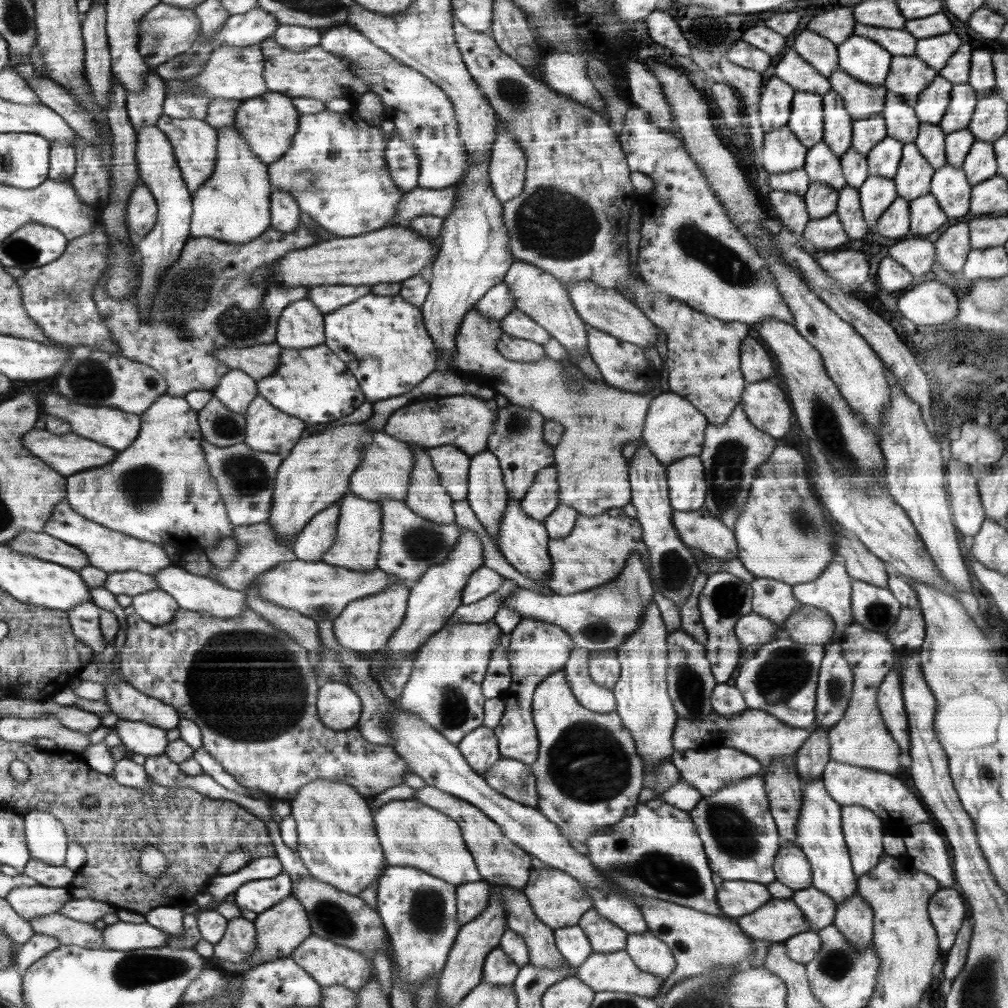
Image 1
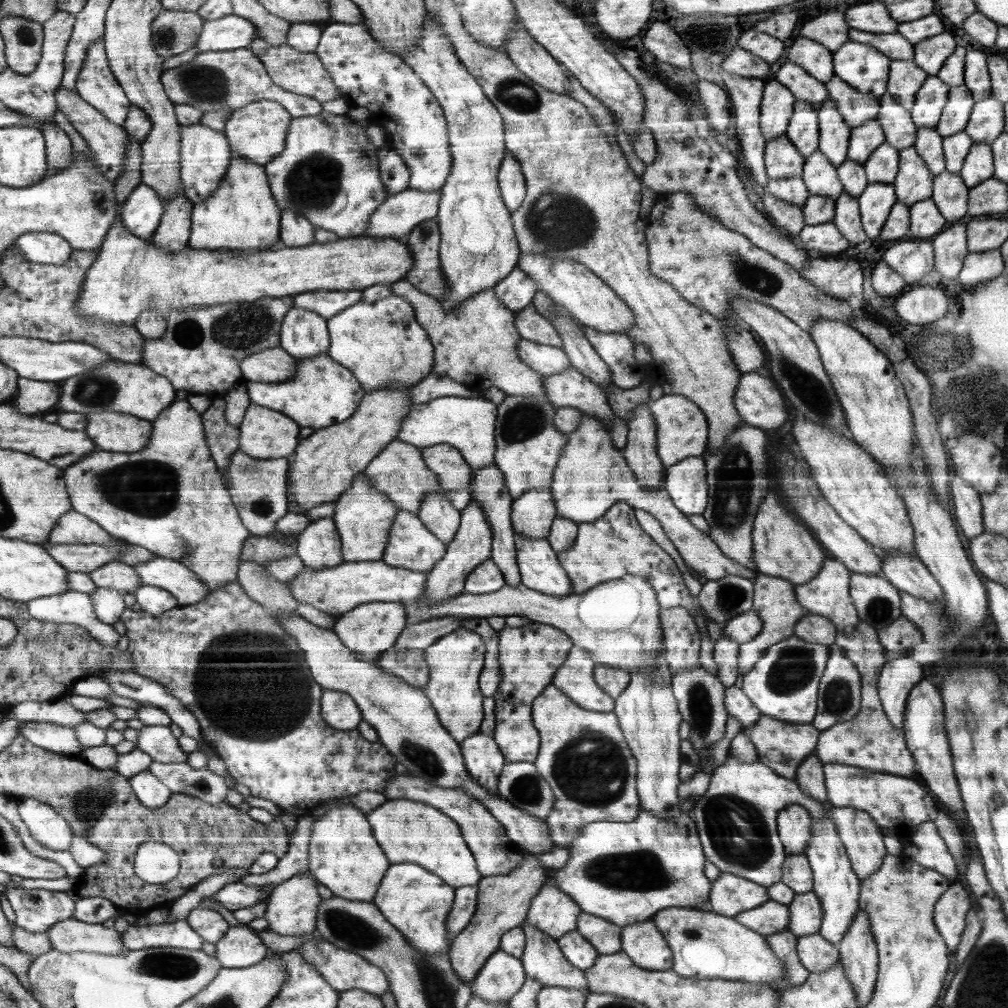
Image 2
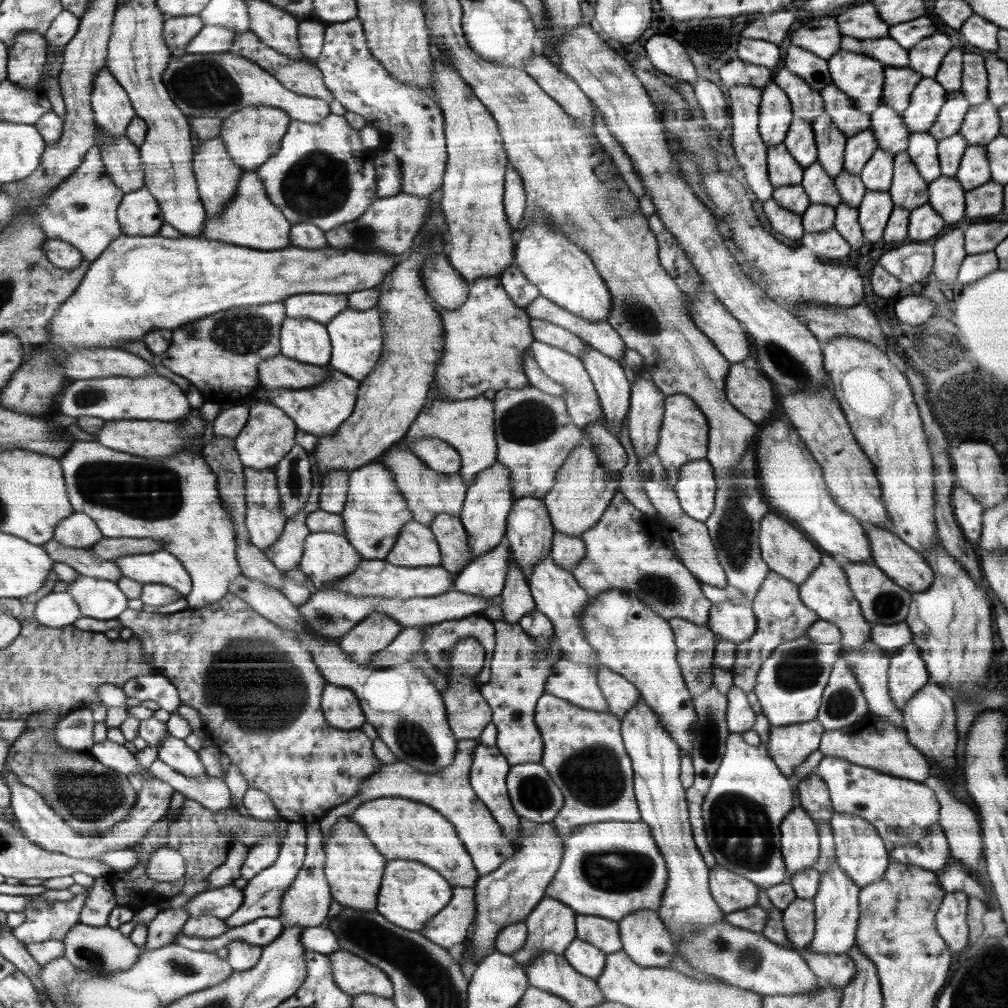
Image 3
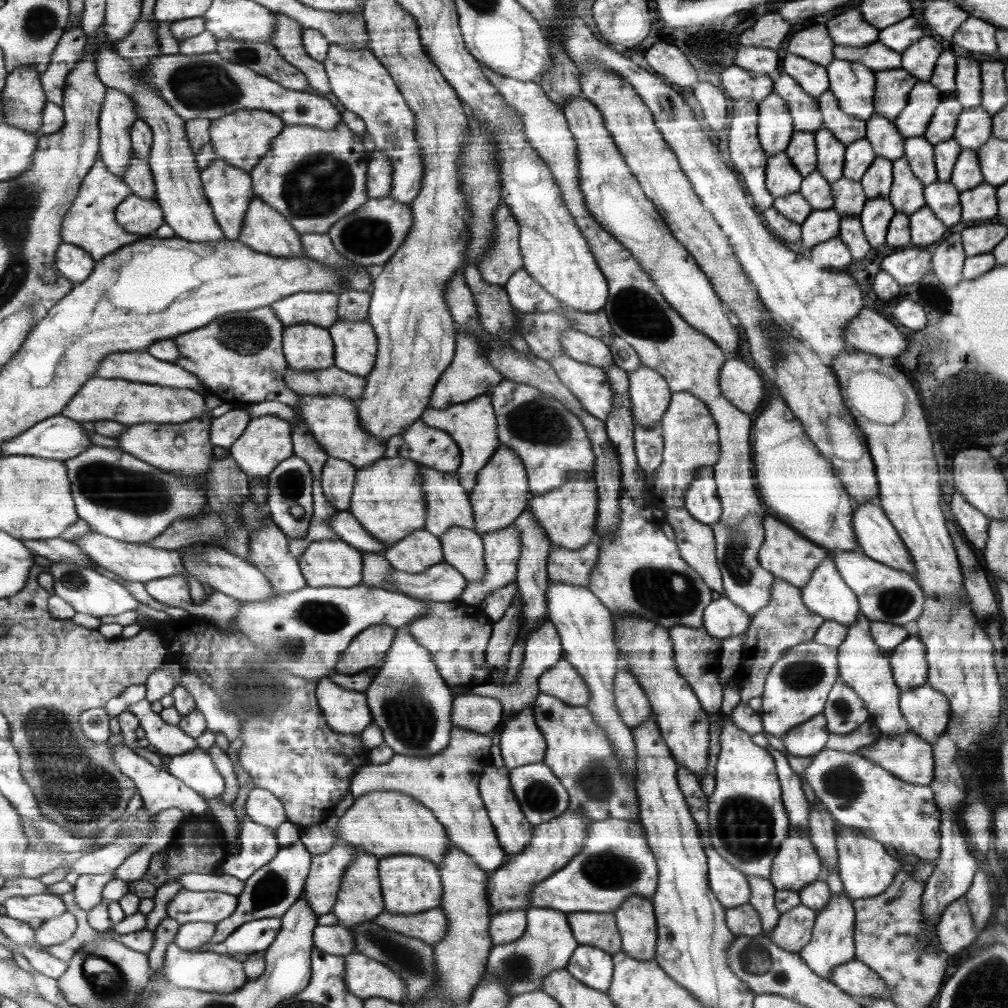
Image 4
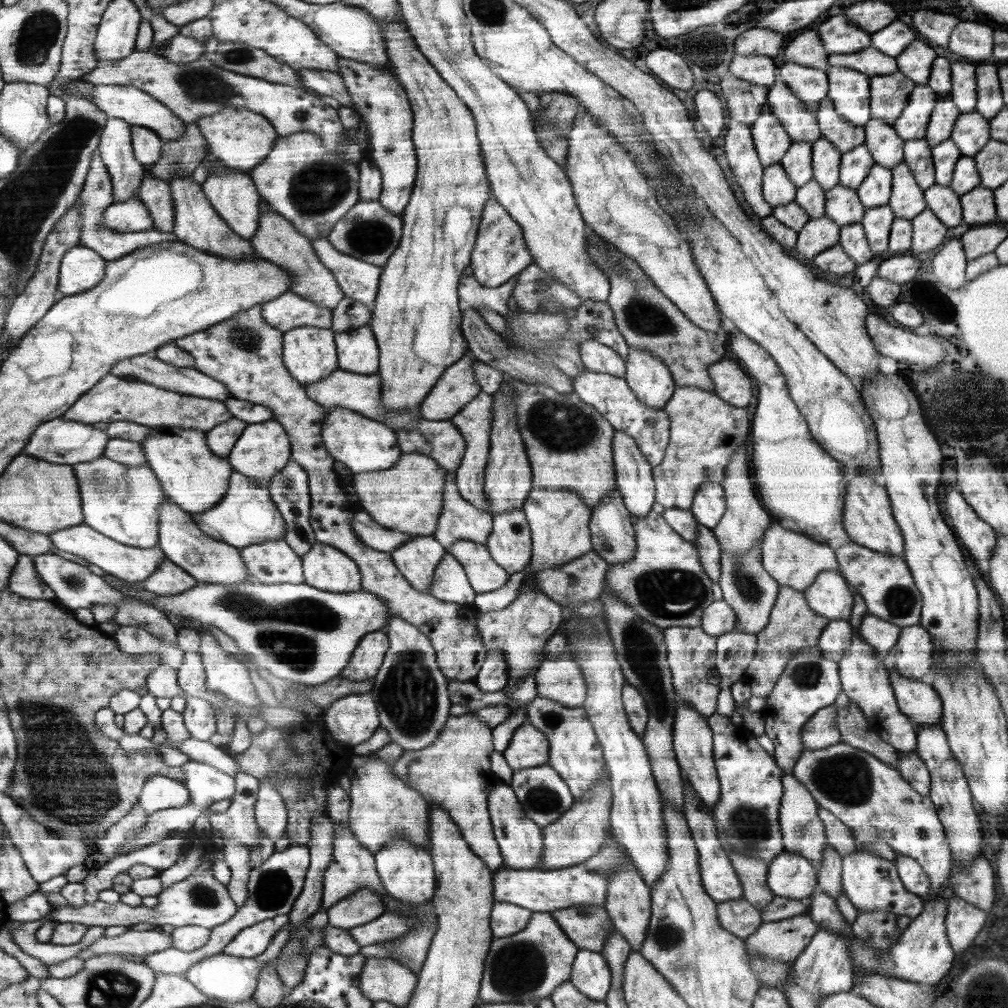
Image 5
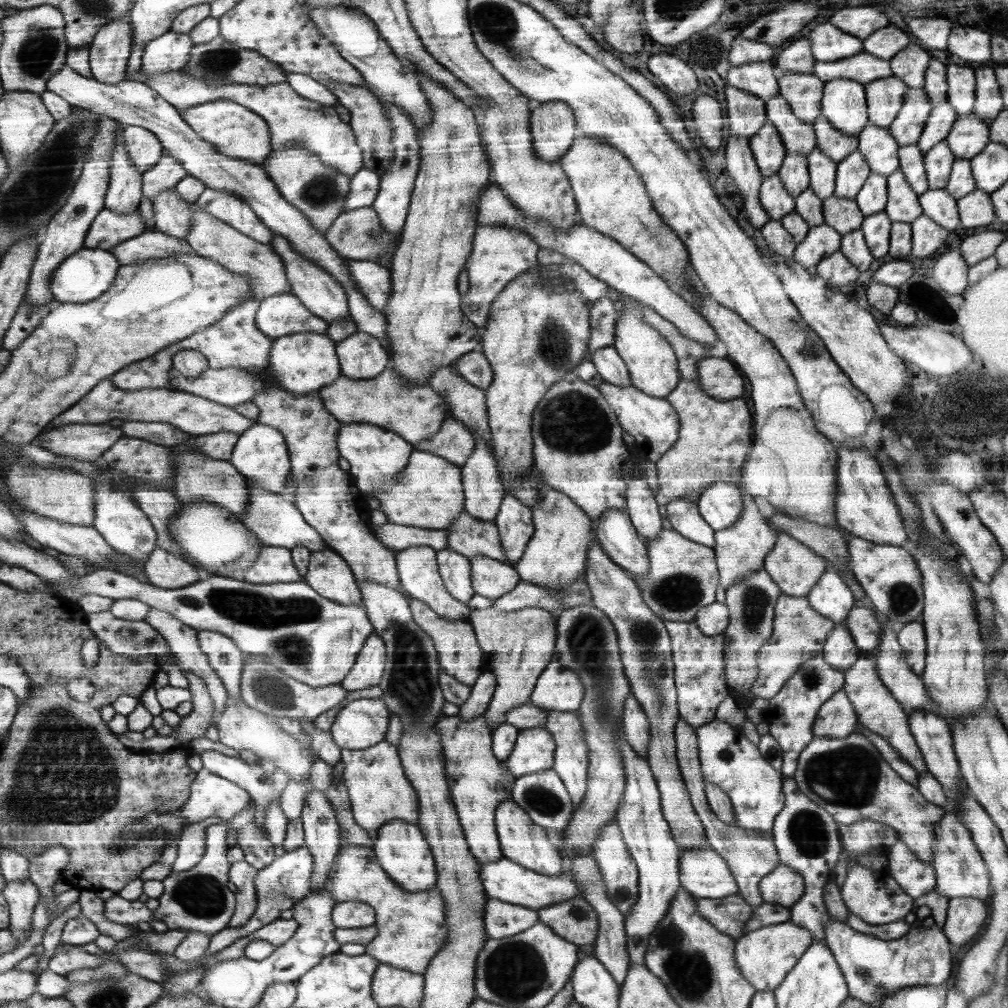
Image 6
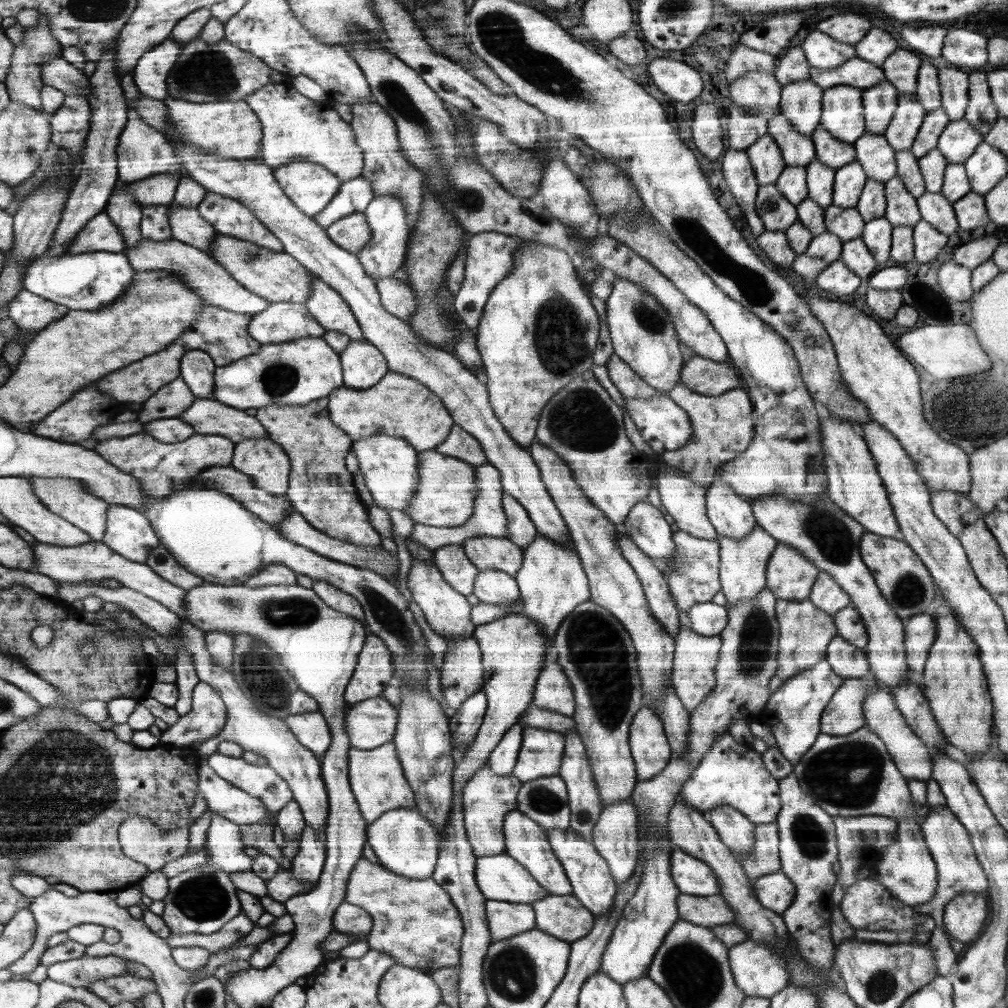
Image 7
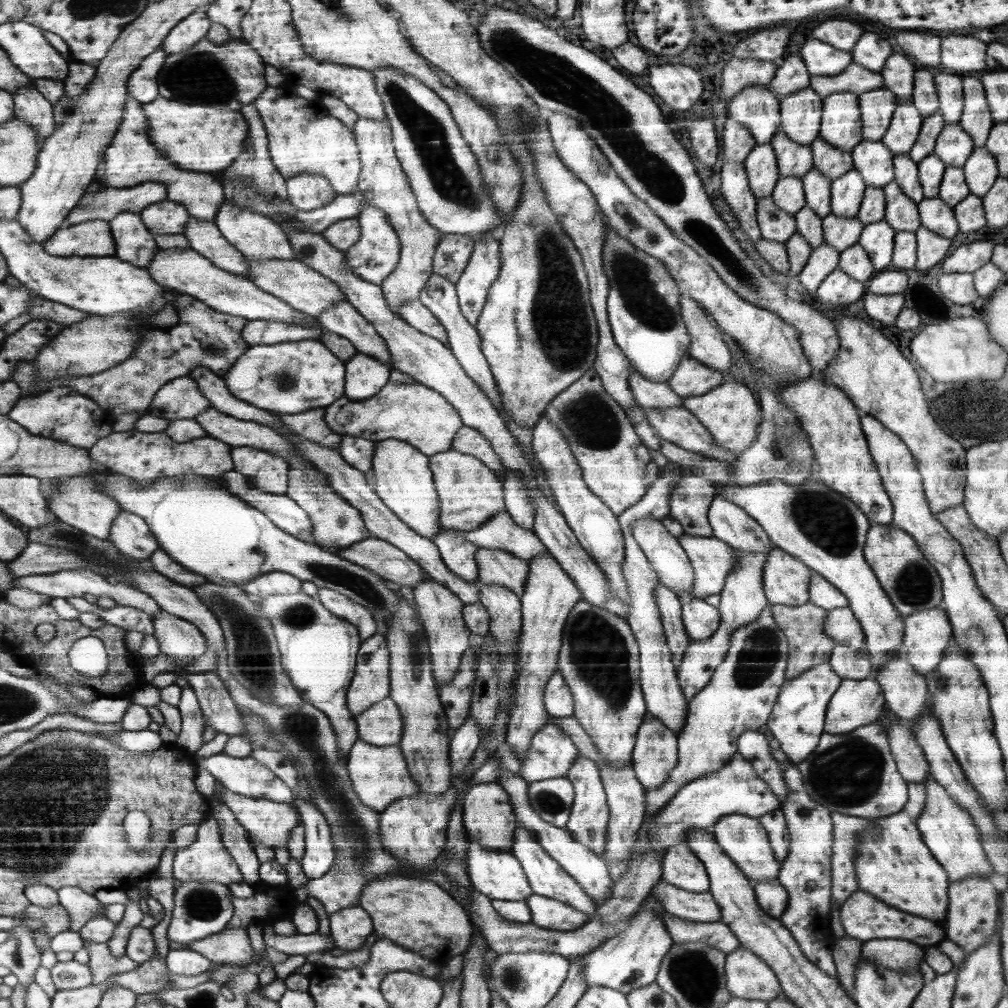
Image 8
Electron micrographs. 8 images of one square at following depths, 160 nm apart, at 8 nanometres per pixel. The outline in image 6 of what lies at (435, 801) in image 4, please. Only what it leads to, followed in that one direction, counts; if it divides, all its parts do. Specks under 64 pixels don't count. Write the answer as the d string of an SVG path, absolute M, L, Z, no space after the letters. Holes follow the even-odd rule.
M485 714L465 721L457 715L443 716L436 724L443 755L446 758L446 777L451 797L459 810L460 823L467 834L468 846L481 863L496 862L503 857L499 844L495 812L502 801L512 799L515 776L502 768L494 753L494 730Z

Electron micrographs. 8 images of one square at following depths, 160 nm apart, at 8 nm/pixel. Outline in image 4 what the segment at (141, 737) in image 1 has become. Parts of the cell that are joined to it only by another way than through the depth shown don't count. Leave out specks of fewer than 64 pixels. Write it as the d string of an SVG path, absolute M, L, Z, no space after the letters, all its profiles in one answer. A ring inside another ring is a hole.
M201 749L171 755L166 770L205 799L219 797L224 792L224 777L216 769L208 752ZM246 814L239 836L239 851L233 857L227 855L220 869L224 875L228 874L246 881L261 866L268 864L277 855L281 846L272 829L252 822Z

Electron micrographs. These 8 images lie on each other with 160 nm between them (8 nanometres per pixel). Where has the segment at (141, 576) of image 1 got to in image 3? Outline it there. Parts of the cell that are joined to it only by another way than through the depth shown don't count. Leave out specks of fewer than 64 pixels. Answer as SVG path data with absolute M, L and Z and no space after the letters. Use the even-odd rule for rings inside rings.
M53 538L43 546L54 562L65 562L84 576L102 578L112 582L117 582L123 576L122 571L114 561L102 560L94 556L91 549L64 546Z

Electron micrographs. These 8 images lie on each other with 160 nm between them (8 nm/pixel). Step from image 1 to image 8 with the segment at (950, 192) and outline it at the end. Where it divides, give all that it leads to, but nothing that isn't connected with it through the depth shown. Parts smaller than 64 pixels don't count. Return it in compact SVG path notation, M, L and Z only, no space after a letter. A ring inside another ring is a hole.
M940 197L925 198L917 204L921 226L947 239L952 239L959 226L951 206Z

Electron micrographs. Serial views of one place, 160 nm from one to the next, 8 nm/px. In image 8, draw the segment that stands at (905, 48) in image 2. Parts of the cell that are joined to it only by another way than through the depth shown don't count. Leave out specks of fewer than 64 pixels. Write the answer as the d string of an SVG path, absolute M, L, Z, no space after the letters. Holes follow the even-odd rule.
M854 62L840 74L832 76L812 75L810 80L809 86L822 98L826 98L834 93L845 92L859 95L874 89L880 89L883 86L881 74Z

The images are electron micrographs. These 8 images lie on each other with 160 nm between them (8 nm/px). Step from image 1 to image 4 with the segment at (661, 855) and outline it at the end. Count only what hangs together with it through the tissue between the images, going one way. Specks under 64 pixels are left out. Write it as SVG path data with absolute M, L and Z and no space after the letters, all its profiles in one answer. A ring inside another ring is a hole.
M625 819L594 822L582 849L563 869L533 886L532 907L548 907L565 913L610 912L615 914L625 900L639 894L655 897L659 868L655 853L646 842L645 829Z

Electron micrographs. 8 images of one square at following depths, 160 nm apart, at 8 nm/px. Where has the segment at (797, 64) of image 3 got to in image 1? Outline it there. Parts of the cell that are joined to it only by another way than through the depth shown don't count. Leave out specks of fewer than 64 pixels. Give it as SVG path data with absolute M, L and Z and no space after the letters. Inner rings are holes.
M804 30L793 49L806 59L820 74L829 77L839 67L837 44L813 30Z

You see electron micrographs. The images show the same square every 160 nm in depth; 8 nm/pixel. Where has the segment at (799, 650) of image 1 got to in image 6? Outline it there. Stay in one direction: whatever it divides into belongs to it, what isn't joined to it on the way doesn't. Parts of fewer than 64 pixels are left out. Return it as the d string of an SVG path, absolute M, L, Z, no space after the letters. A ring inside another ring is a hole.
M822 655L816 656L810 661L803 662L779 693L769 699L769 705L764 711L764 720L768 723L769 733L782 749L781 774L784 777L794 776L800 753L815 739L814 724L820 707L832 698L835 692L843 688L844 679L842 670L828 664Z

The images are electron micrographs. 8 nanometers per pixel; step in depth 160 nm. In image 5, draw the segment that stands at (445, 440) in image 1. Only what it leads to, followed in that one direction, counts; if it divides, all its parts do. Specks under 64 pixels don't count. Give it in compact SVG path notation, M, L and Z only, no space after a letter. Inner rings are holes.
M480 391L479 394L468 402L458 414L449 418L458 427L460 434L466 439L466 456L463 457L463 463L456 472L457 486L459 493L467 499L469 503L479 507L480 510L489 512L487 503L486 480L487 463L490 461L491 452L491 433L493 428L492 395Z

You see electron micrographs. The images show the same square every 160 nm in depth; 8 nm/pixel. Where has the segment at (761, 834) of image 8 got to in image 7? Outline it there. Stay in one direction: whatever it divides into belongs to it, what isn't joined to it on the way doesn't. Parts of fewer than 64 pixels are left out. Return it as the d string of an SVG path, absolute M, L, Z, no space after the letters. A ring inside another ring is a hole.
M732 806L712 808L707 815L711 825L718 831L719 838L731 848L734 854L748 854L754 848L756 825Z

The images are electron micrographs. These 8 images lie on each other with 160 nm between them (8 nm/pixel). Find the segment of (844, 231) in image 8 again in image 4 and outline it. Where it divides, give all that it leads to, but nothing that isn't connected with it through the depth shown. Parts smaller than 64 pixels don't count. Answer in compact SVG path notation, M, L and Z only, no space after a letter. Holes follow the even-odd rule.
M842 177L831 183L834 196L833 209L844 217L858 216L864 208L867 196L860 181L853 181Z

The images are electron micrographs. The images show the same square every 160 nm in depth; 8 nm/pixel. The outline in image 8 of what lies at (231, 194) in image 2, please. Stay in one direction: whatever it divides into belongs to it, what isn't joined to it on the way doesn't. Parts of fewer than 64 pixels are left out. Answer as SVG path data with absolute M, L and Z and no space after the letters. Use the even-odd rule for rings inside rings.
M348 301L331 304L316 316L324 331L346 338L358 353L380 360L392 368L392 356L383 336Z

